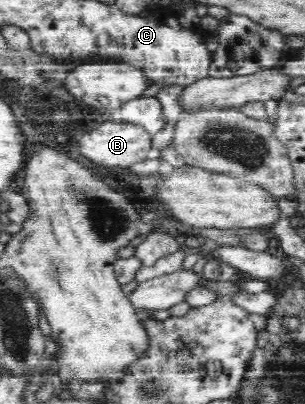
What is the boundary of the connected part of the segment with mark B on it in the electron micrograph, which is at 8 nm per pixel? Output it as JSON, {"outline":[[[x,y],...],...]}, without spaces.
{"outline":[[[116,117],[113,120],[115,122],[105,122],[97,130],[83,135],[79,141],[81,155],[104,166],[129,166],[152,157],[152,134],[145,127],[119,121]]]}

